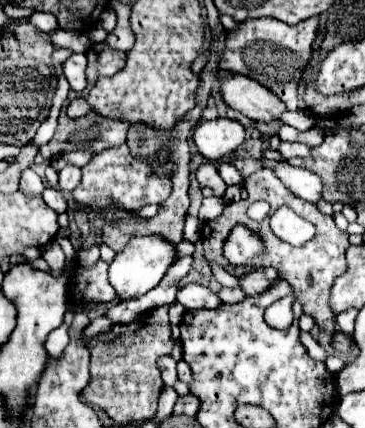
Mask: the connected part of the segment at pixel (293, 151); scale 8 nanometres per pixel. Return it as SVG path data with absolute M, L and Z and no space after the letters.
M281 143L277 149L285 159L293 159L293 157L311 157L311 147L305 143Z

